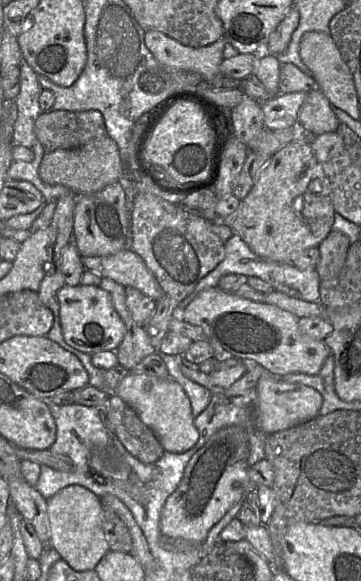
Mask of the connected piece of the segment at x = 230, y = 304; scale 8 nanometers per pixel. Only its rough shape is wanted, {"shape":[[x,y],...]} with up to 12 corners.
{"shape":[[202,290],[179,311],[210,342],[279,378],[316,375],[325,341],[296,315]]}

